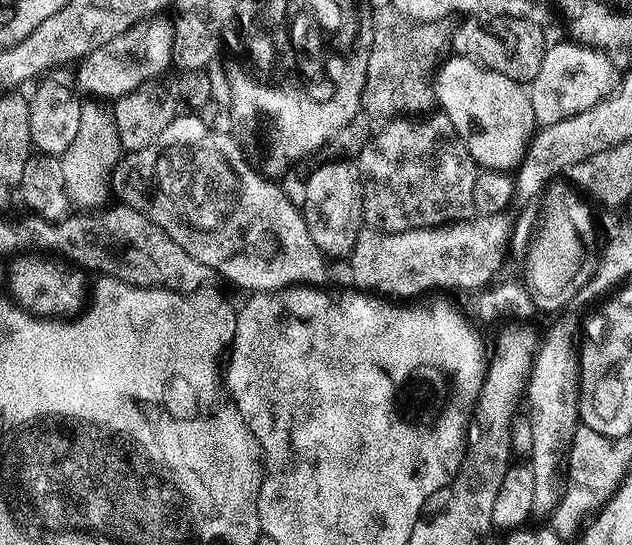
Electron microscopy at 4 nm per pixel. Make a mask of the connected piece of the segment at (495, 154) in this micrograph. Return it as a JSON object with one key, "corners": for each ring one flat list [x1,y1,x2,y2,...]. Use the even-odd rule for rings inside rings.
{"corners":[[454,54,443,59,435,75,434,98,437,107,450,121,450,125,458,133,466,149,470,151,470,156,479,169,501,173,517,169,522,162,522,157,526,155,530,138,536,131,529,91,519,81,508,78,504,74,496,74,496,70,482,68,476,62]]}

